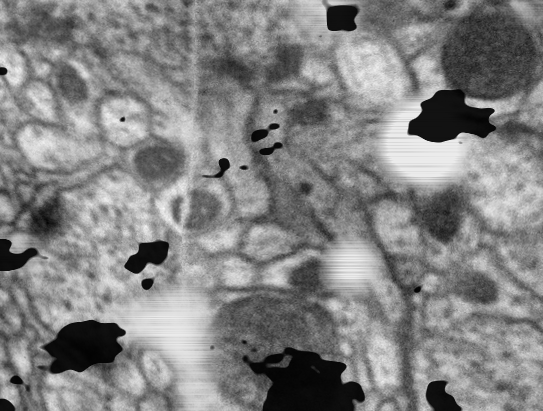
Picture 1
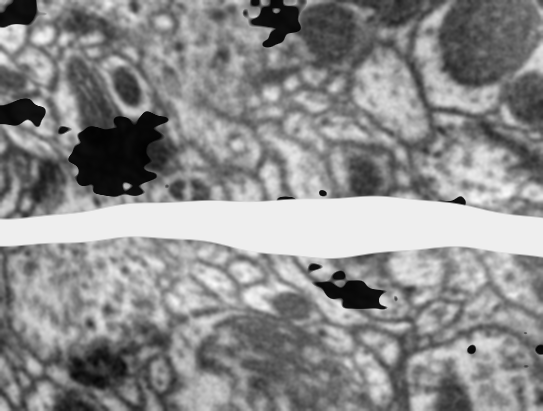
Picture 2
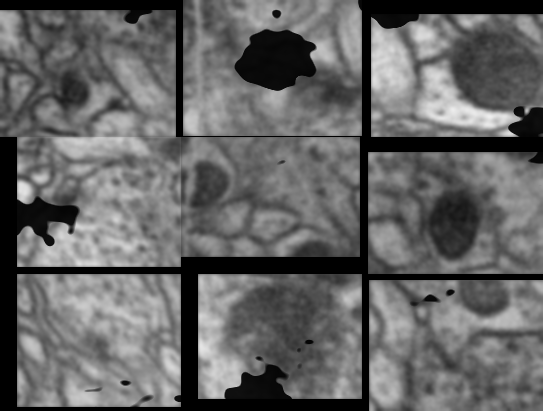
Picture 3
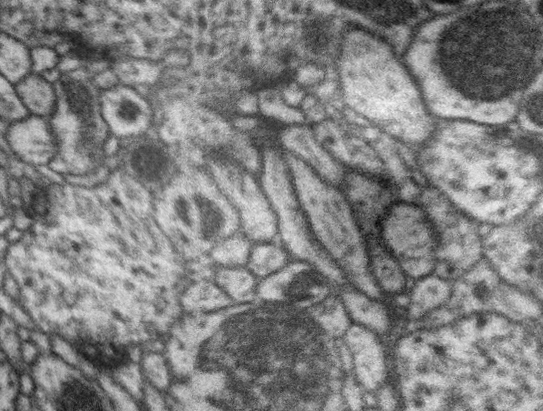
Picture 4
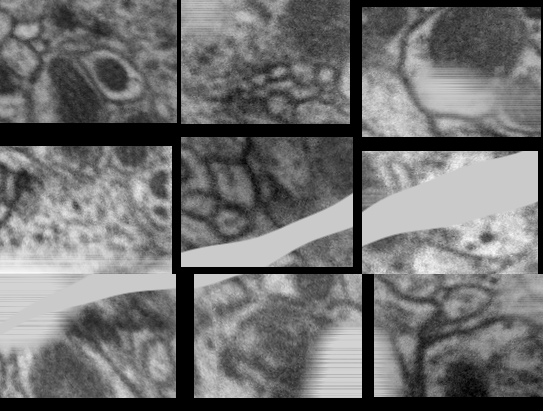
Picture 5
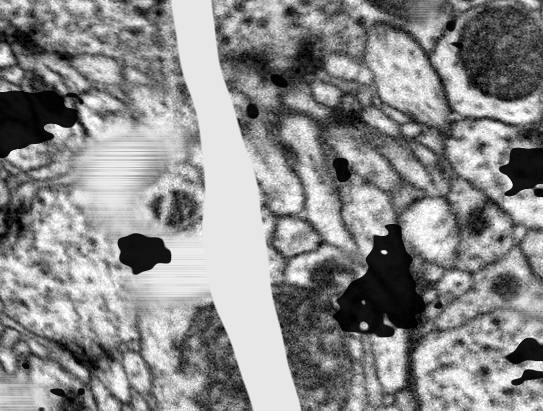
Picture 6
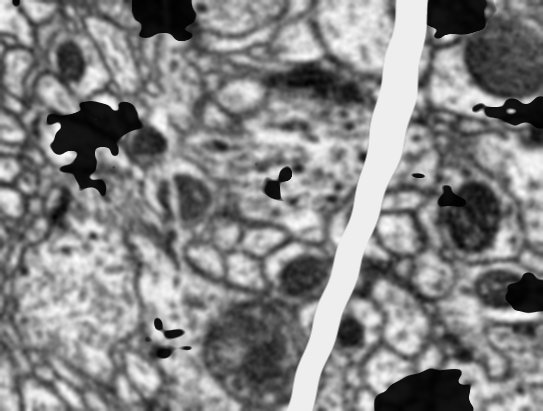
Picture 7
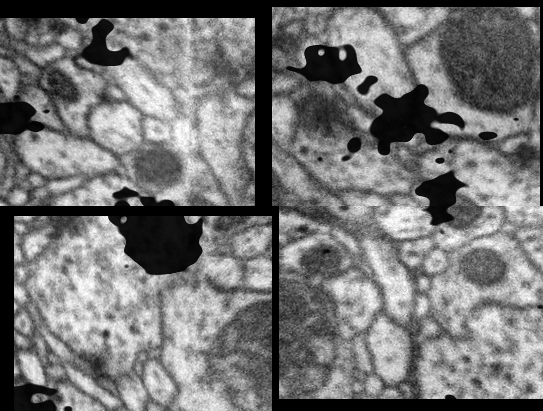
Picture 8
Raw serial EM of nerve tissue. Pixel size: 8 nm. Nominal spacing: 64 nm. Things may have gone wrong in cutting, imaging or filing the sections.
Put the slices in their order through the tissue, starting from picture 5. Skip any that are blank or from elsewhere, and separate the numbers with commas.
5, 2, 4, 6, 1, 8, 3, 7

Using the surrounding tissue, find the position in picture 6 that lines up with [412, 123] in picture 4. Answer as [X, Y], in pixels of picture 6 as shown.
[441, 123]

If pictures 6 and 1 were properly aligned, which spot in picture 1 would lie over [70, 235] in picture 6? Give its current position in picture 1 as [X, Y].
[97, 231]

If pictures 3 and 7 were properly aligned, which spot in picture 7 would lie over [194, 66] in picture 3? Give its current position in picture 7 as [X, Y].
[163, 66]

